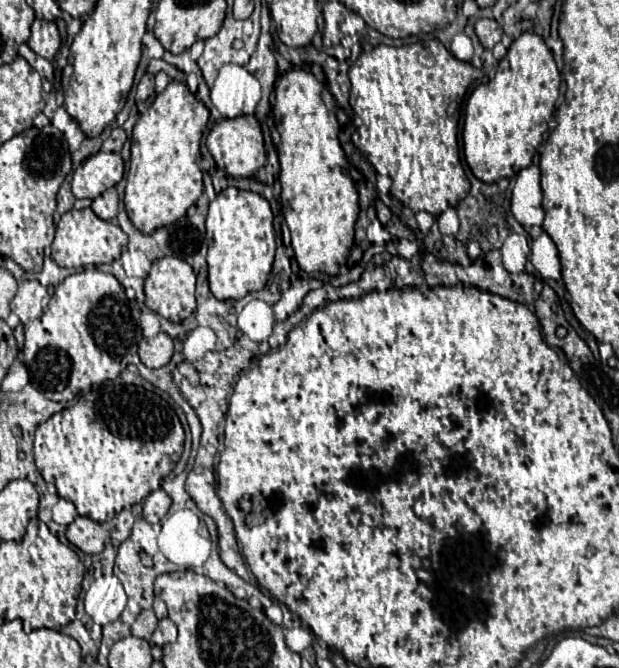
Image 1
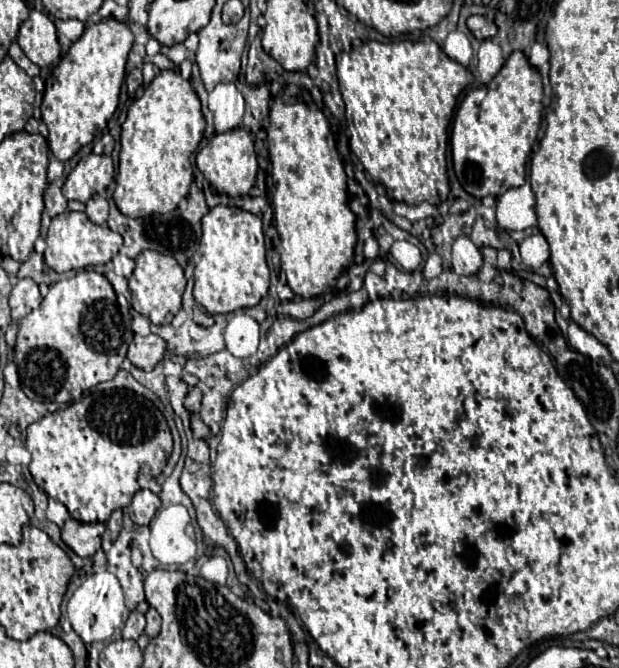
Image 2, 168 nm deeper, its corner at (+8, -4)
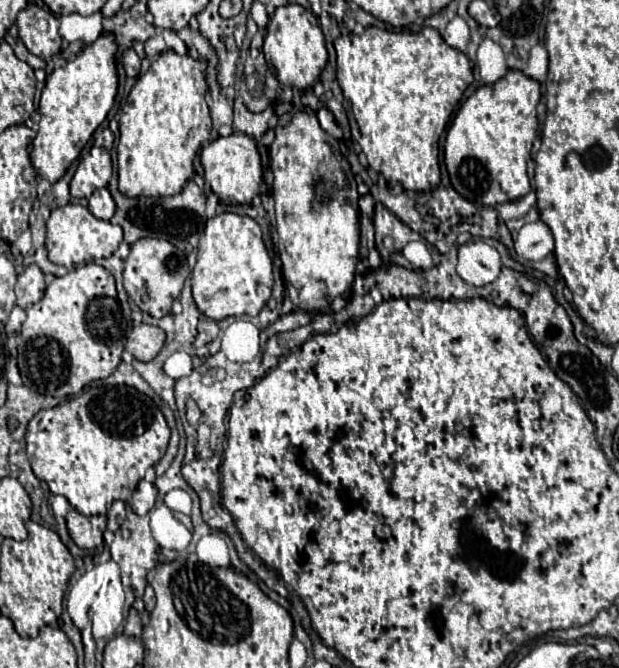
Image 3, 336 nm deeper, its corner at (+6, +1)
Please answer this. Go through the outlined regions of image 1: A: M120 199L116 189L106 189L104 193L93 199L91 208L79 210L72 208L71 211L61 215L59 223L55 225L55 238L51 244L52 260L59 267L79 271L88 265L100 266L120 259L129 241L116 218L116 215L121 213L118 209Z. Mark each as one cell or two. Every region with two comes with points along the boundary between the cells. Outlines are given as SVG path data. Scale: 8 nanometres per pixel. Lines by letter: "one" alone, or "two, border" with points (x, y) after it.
A: two, border (91, 207), (101, 218), (117, 223)

